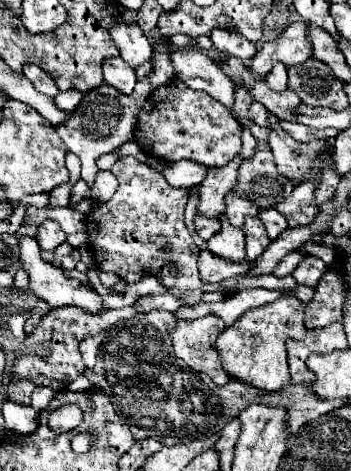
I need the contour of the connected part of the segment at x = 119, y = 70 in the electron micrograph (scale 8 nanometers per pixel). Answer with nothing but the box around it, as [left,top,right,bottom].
[103,57,137,93]

